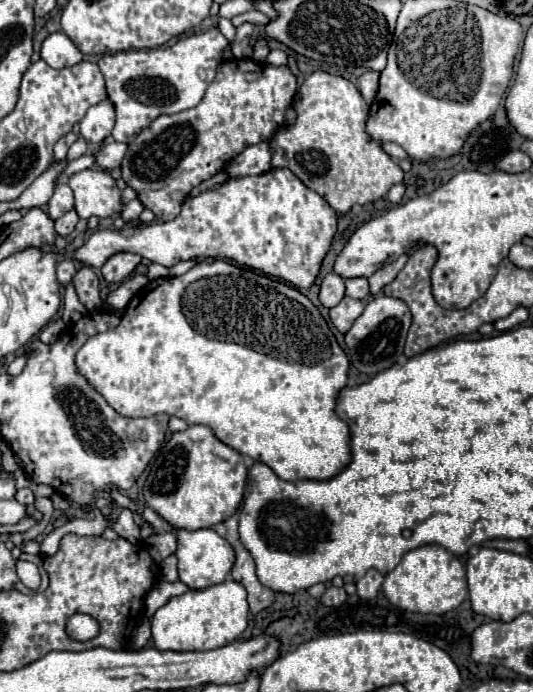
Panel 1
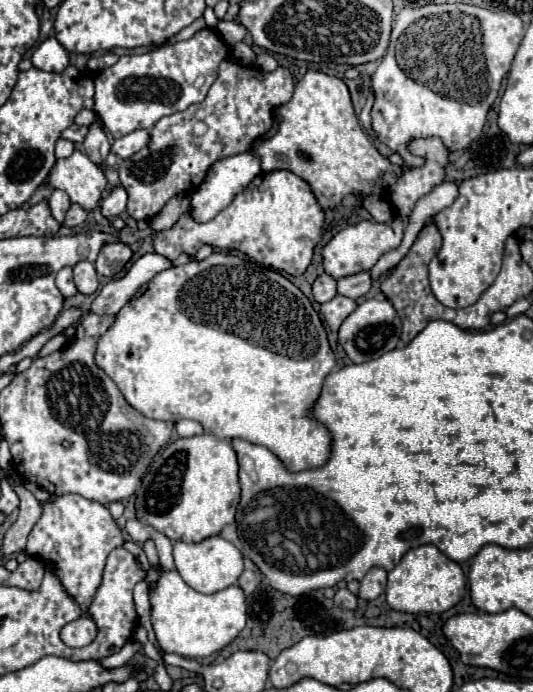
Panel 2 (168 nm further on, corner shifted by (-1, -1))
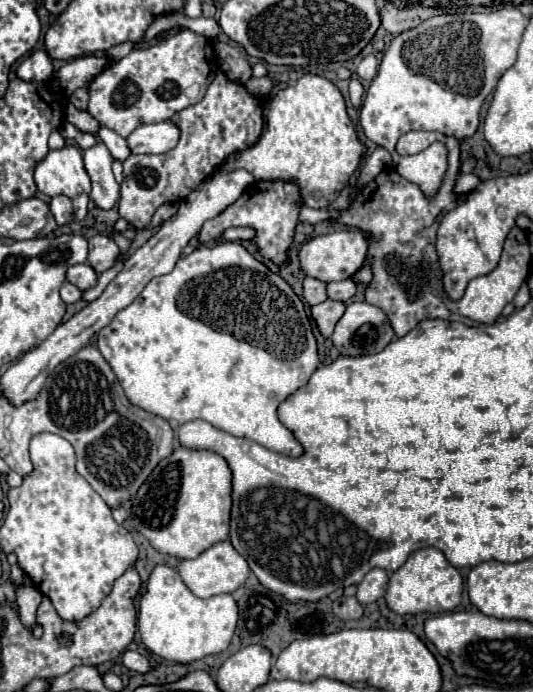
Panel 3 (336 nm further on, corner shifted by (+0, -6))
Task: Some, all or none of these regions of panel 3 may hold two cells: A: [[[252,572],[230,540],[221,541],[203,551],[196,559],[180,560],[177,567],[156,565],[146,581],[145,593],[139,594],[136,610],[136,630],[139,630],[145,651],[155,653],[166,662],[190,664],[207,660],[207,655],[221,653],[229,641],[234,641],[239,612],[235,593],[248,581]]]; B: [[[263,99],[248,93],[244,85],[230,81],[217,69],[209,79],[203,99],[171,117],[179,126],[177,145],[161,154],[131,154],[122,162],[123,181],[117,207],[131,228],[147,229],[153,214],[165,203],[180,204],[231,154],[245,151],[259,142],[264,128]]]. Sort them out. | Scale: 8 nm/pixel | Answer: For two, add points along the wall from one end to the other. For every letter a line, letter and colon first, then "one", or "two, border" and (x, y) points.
A: two, border (177, 567), (184, 584), (197, 596), (207, 597), (223, 592), (234, 595)
B: one

